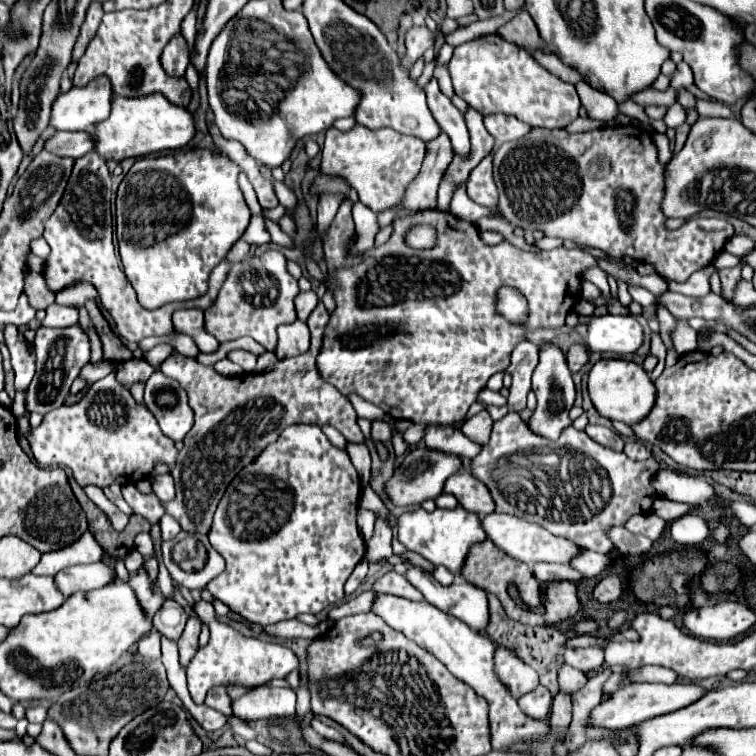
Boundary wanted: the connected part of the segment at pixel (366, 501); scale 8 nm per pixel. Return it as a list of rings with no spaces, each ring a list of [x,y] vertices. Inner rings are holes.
[[[362,484],[362,500],[360,500],[360,508],[368,508],[374,510],[376,514],[386,514],[384,508],[386,504],[380,500],[380,496],[370,488],[370,484]]]

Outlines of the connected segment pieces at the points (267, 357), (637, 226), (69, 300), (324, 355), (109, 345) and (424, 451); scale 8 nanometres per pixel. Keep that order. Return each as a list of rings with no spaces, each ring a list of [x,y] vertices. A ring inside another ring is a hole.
[[[264,352],[262,356],[258,356],[258,364],[256,364],[254,372],[256,372],[256,374],[260,374],[260,372],[270,372],[276,362],[278,362],[278,358],[274,356],[274,352]]]
[[[618,126],[618,128],[598,128],[598,130],[590,130],[590,132],[580,132],[580,134],[568,134],[566,130],[548,130],[548,128],[532,128],[522,140],[516,142],[506,142],[502,146],[498,146],[498,150],[492,156],[494,162],[494,182],[498,186],[498,214],[508,220],[512,226],[520,226],[524,230],[540,230],[544,232],[544,236],[554,236],[560,240],[570,240],[574,244],[586,244],[586,246],[596,246],[602,248],[604,252],[608,252],[614,258],[632,258],[636,262],[642,264],[652,264],[656,268],[656,272],[660,276],[664,276],[666,280],[674,280],[674,282],[686,282],[690,278],[690,274],[694,274],[696,270],[706,268],[708,264],[714,262],[714,258],[724,250],[724,244],[734,236],[734,228],[730,222],[720,220],[720,218],[706,218],[704,220],[704,228],[702,228],[702,220],[700,222],[692,222],[696,226],[690,224],[688,230],[666,230],[664,222],[666,216],[662,212],[662,200],[664,200],[664,170],[662,164],[658,162],[658,148],[650,136],[650,132],[642,132],[642,128],[638,126]]]
[[[78,284],[78,288],[66,288],[66,292],[58,292],[56,304],[80,308],[80,306],[84,306],[86,300],[96,300],[96,298],[98,298],[98,292],[94,292],[94,288],[90,288],[90,284]]]
[[[346,200],[322,236],[324,259],[328,274],[334,275],[334,298],[338,306],[326,326],[326,340],[318,354],[318,370],[344,396],[356,392],[364,400],[380,406],[394,420],[458,424],[476,402],[476,394],[486,386],[488,378],[510,366],[510,354],[528,330],[564,326],[568,312],[572,312],[578,300],[578,286],[574,284],[578,280],[582,282],[584,270],[598,266],[590,254],[566,246],[540,252],[520,250],[510,242],[488,246],[480,238],[476,224],[442,210],[412,212],[394,220],[392,236],[382,248],[368,250],[362,260],[350,262],[350,258],[346,258],[346,242],[354,232],[350,208],[352,202]],[[414,224],[434,226],[440,234],[438,246],[432,250],[408,248],[404,232]],[[500,286],[516,288],[526,296],[528,312],[524,324],[512,324],[498,314],[496,292]]]
[[[86,302],[86,310],[88,310],[88,316],[90,320],[94,320],[94,326],[96,326],[96,332],[102,340],[102,362],[108,362],[112,364],[114,368],[126,360],[132,358],[132,352],[128,348],[124,348],[122,340],[110,330],[108,322],[102,318],[100,314],[100,308],[96,306],[96,302]]]
[[[414,448],[406,454],[406,458],[402,460],[400,468],[394,470],[394,476],[390,478],[390,482],[386,484],[386,490],[390,494],[390,500],[396,506],[410,506],[410,504],[422,504],[428,498],[436,498],[442,494],[444,482],[454,476],[458,470],[462,468],[462,460],[460,456],[452,456],[452,454],[444,454],[438,450],[428,450],[428,448]]]

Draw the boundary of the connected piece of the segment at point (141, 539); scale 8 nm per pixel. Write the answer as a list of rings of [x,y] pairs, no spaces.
[[[138,534],[136,536],[136,550],[142,554],[142,556],[152,556],[152,538],[150,538],[150,534]]]

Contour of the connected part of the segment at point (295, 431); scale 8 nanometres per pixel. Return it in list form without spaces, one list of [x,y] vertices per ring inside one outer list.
[[[294,424],[290,428],[286,428],[282,432],[282,436],[266,446],[246,468],[242,468],[242,472],[230,482],[230,488],[226,490],[226,494],[222,496],[218,510],[214,514],[214,524],[210,530],[210,544],[224,556],[226,560],[226,570],[216,576],[214,580],[208,582],[208,590],[222,600],[226,606],[230,606],[236,614],[240,614],[242,618],[256,622],[256,624],[276,624],[280,620],[288,620],[288,618],[296,618],[302,612],[310,612],[310,614],[320,614],[322,610],[326,610],[328,606],[334,606],[338,602],[344,600],[344,584],[348,580],[348,576],[352,574],[352,570],[356,568],[358,562],[364,560],[366,554],[366,544],[364,538],[358,532],[358,524],[356,524],[356,514],[358,514],[358,496],[360,496],[360,476],[354,468],[354,464],[350,462],[350,456],[346,450],[336,448],[318,426],[312,424]]]

